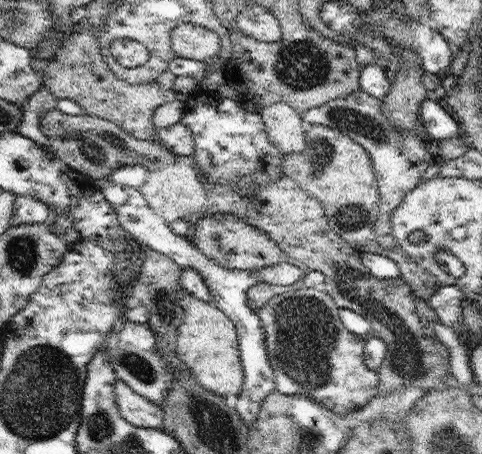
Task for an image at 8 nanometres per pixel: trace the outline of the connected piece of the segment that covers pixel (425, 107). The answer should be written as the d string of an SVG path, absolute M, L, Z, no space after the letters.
M425 99L419 111L420 131L426 132L438 142L458 137L459 121L443 105L443 101Z

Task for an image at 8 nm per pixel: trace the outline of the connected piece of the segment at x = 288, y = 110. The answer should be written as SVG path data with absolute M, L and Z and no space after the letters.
M286 103L258 108L269 139L283 152L302 152L306 148L307 128L301 115Z

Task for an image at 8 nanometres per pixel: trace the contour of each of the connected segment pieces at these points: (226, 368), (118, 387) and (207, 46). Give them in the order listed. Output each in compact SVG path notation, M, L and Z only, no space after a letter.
M183 295L184 319L178 326L176 354L198 378L198 382L212 392L227 398L240 394L244 370L240 359L238 336L230 318L214 303L204 302Z
M121 380L115 382L113 389L120 414L132 426L141 427L142 429L163 429L165 415L163 407L133 391Z
M192 22L176 25L172 29L171 40L176 54L192 60L212 60L221 50L221 38L217 32Z

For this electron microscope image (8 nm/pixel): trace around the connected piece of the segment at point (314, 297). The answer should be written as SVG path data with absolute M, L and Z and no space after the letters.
M305 286L300 287L295 292L284 292L284 294L278 294L271 298L266 305L258 312L262 327L265 331L265 341L267 344L267 356L272 371L274 371L275 390L285 395L304 395L305 397L314 400L315 402L324 405L328 410L336 413L337 415L344 416L351 412L356 412L363 406L366 406L371 399L379 394L379 375L376 371L370 370L366 364L364 364L364 347L365 340L360 335L354 335L344 327L344 324L340 321L338 316L338 308L335 306L335 302L330 298L322 288L307 288Z

